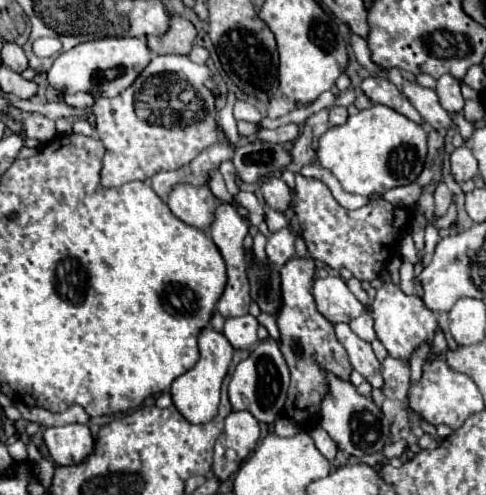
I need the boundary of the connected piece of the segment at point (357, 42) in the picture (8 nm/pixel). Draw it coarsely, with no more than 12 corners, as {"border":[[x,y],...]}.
{"border":[[352,35],[352,49],[358,63],[370,73],[382,69],[372,61],[362,37]]}

